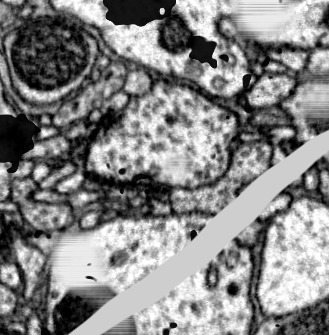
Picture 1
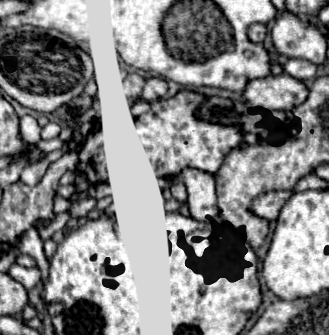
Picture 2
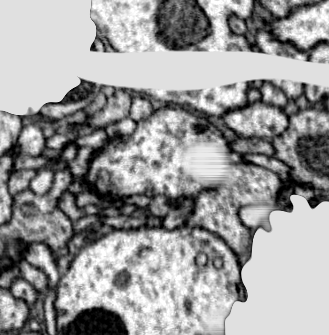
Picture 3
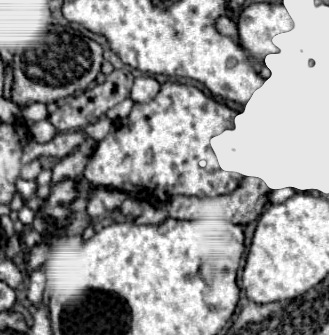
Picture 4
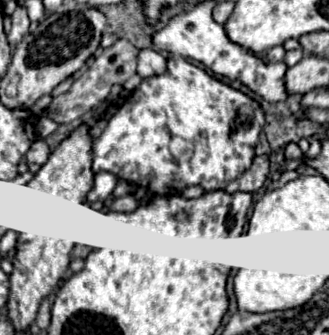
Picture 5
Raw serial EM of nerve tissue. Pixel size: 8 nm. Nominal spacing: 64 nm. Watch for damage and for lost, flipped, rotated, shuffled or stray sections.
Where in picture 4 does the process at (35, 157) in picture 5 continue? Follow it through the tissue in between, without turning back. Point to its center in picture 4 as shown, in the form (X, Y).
(30, 172)

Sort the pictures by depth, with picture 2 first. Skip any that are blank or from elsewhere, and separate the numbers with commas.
2, 3, 1, 4, 5

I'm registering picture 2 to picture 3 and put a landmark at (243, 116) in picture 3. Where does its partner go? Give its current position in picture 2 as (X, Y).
(271, 90)

